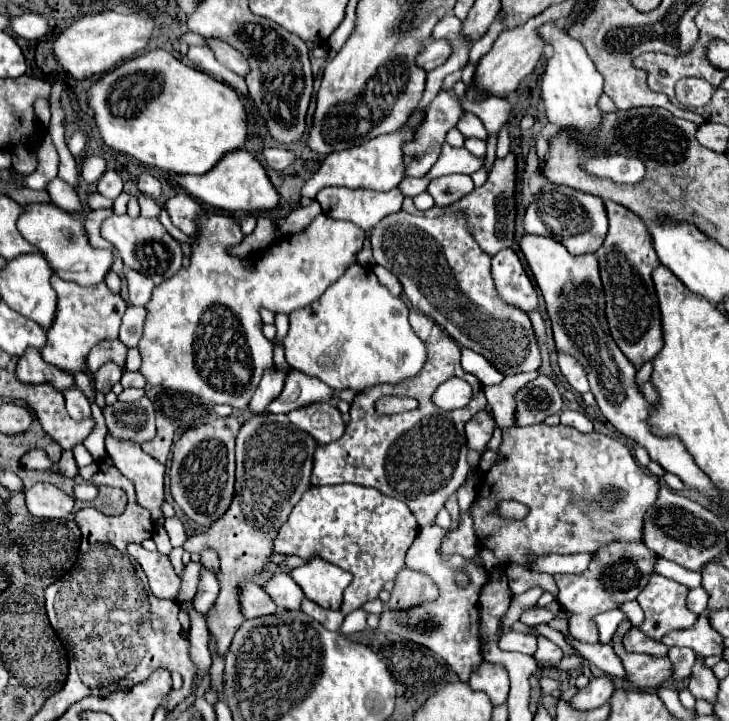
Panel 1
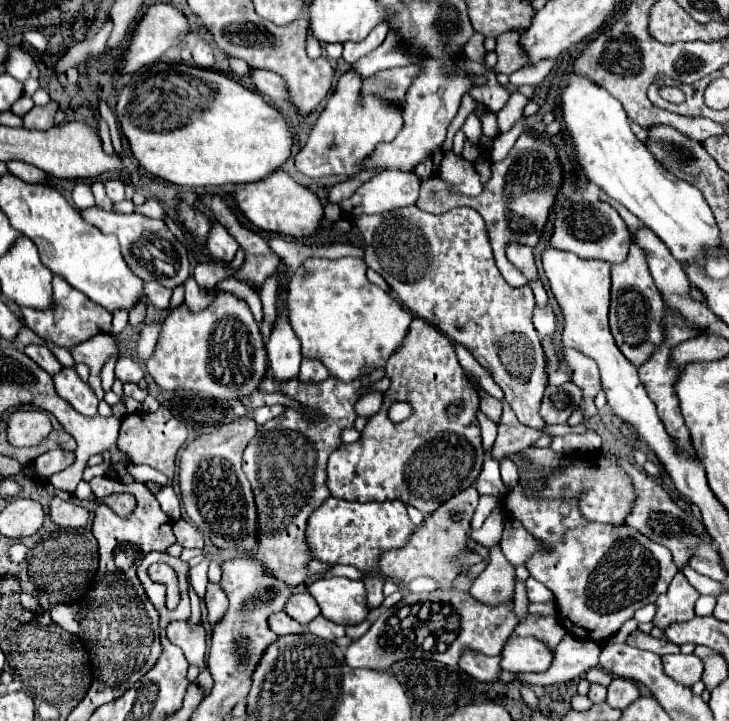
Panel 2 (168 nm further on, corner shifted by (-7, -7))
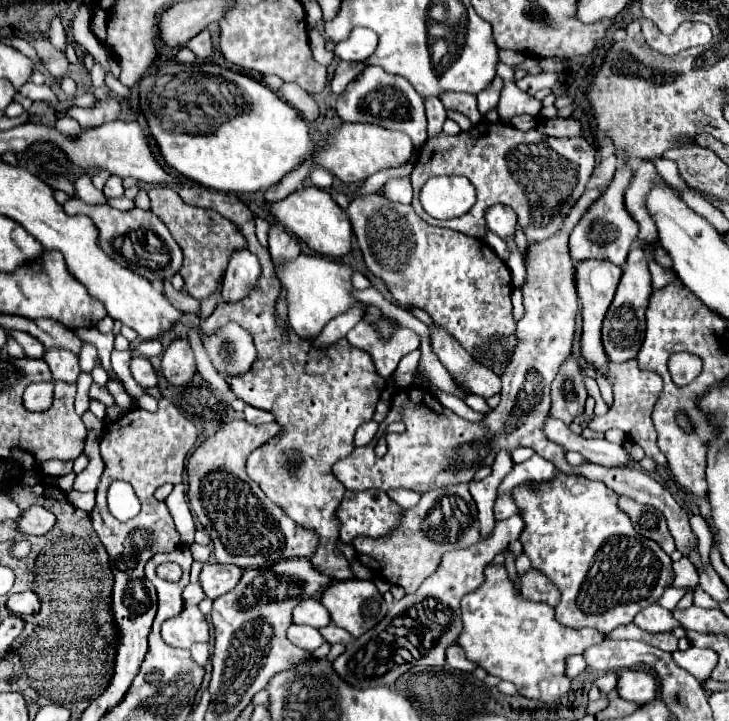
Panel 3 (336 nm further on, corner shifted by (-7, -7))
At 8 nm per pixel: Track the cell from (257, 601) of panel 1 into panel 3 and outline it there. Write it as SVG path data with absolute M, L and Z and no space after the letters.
M293 624L293 626L287 630L287 638L289 638L295 646L299 646L299 648L303 648L303 650L309 650L309 652L317 650L317 648L325 642L317 628L297 626L297 624Z

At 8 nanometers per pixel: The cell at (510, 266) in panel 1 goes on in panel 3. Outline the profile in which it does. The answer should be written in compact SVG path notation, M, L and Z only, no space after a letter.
M495 204L495 206L491 206L491 210L487 210L485 222L487 222L487 226L489 226L497 236L505 238L505 236L509 236L509 234L515 232L517 216L515 216L515 212L513 212L509 206Z

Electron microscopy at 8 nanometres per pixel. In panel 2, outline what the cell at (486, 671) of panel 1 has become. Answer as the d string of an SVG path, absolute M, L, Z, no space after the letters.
M471 650L463 652L459 668L479 682L491 682L491 684L499 682L499 674L503 672L503 668L499 666L499 656L483 656Z

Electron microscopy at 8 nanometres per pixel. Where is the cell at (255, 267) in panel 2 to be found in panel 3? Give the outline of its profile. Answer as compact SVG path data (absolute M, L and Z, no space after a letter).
M187 186L179 190L179 196L185 204L213 208L221 216L235 222L247 238L249 250L259 254L259 262L263 266L257 288L245 300L233 304L219 302L213 314L201 324L201 332L207 336L215 334L219 326L225 326L227 322L237 322L253 336L257 358L249 372L229 378L229 388L235 398L253 408L271 412L283 426L283 434L279 434L279 438L273 438L249 454L247 474L259 484L267 498L281 506L297 524L319 534L319 546L311 558L315 568L331 578L351 580L355 576L349 562L335 550L339 538L337 508L343 500L345 486L333 476L331 466L339 458L353 452L355 430L373 418L385 380L375 372L371 356L351 346L347 338L339 338L339 342L335 342L335 346L327 346L327 350L315 350L311 346L313 338L299 338L295 330L277 326L275 304L281 292L281 282L275 276L269 250L263 248L255 236L253 212L239 200L237 194L207 190L205 186Z

